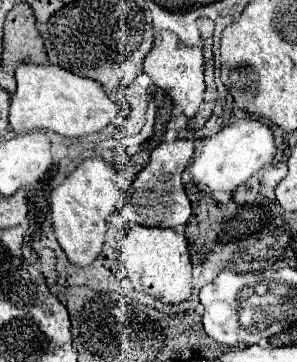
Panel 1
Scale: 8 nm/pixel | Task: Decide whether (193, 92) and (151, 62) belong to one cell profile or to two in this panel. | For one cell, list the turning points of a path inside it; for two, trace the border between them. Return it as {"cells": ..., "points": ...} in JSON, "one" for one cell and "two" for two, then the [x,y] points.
{"cells":"one","points":[[171,74]]}

